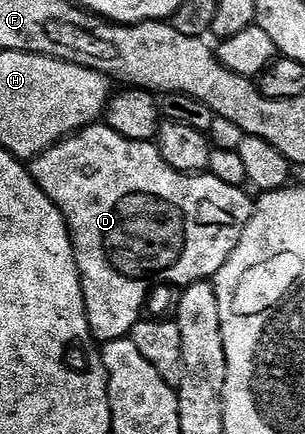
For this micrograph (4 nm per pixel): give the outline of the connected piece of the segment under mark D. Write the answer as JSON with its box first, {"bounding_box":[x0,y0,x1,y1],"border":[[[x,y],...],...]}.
{"bounding_box":[30,125,254,345],"border":[[[107,125],[83,127],[75,135],[68,136],[61,143],[56,143],[50,149],[43,151],[39,157],[31,160],[30,170],[33,181],[40,186],[42,193],[46,193],[46,197],[50,197],[50,201],[54,201],[56,208],[64,215],[68,235],[72,238],[76,268],[80,274],[80,288],[84,294],[84,308],[90,325],[90,333],[100,345],[131,336],[134,325],[142,318],[142,312],[145,310],[153,288],[160,284],[169,284],[173,288],[183,289],[191,283],[202,283],[215,277],[222,269],[222,265],[226,265],[230,253],[234,253],[238,241],[242,241],[242,229],[246,229],[254,210],[253,196],[248,196],[244,187],[226,185],[226,181],[218,181],[218,177],[214,177],[211,173],[187,175],[185,171],[176,171],[170,165],[166,165],[155,142],[143,143],[127,139],[122,137],[122,133],[118,133],[113,127]]]}

